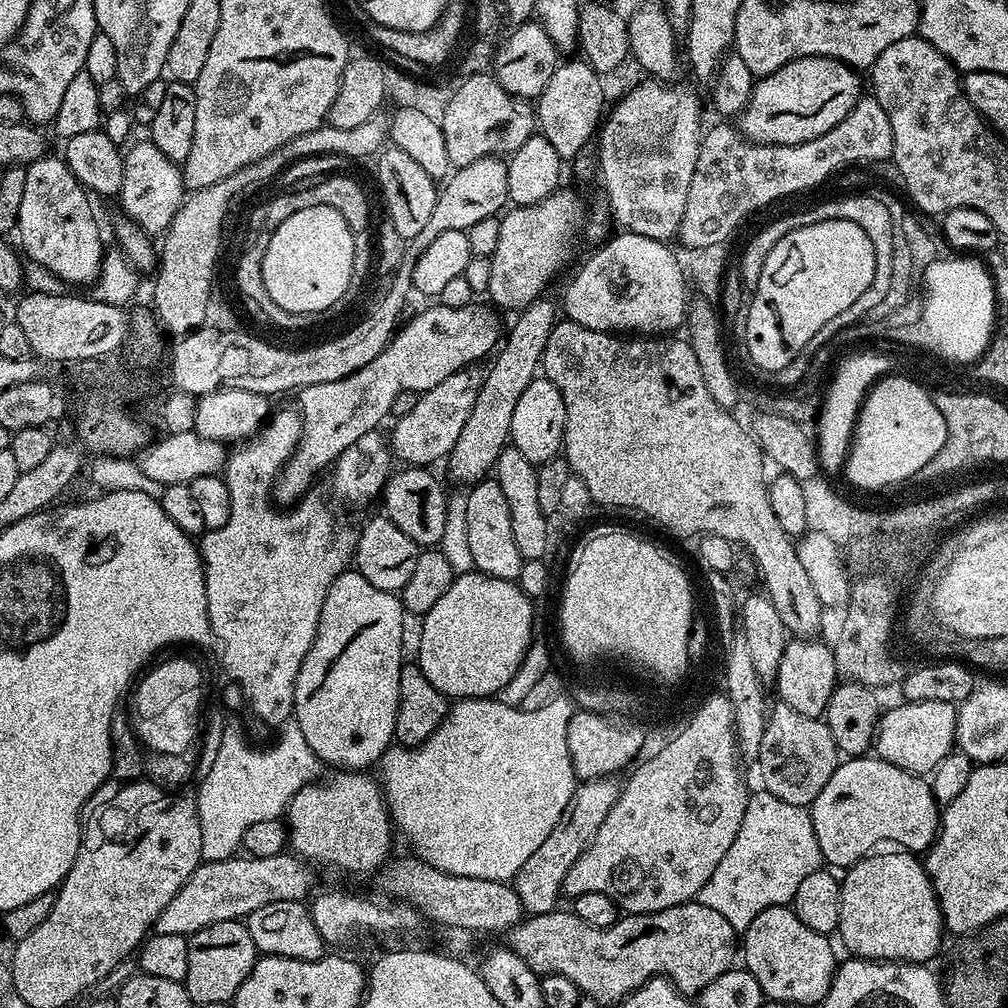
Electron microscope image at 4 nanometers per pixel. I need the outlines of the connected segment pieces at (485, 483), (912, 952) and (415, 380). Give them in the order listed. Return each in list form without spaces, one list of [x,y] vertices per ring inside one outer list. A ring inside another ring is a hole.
[[[492,478],[481,479],[469,488],[472,489],[464,504],[464,536],[468,539],[468,552],[476,563],[473,565],[485,576],[515,581],[520,567],[525,567],[526,562],[520,557],[518,542],[514,542],[514,526],[510,526],[506,494],[502,494],[502,486]]]
[[[892,850],[896,852],[880,852],[869,854],[851,868],[843,873],[840,880],[840,927],[838,937],[849,948],[853,957],[862,960],[878,960],[881,962],[903,962],[906,964],[924,964],[940,948],[940,932],[945,931],[944,918],[940,914],[940,903],[936,897],[936,892],[932,888],[932,879],[924,868],[924,861],[919,855],[913,854],[907,850]]]
[[[473,302],[466,307],[452,308],[441,304],[434,305],[403,326],[393,335],[383,351],[367,365],[338,381],[308,385],[299,391],[301,440],[299,448],[306,454],[306,462],[316,475],[324,467],[335,463],[345,451],[351,449],[364,435],[369,435],[392,411],[394,399],[403,394],[428,392],[439,382],[465,369],[470,362],[489,354],[497,347],[502,330],[498,328],[498,315],[489,305]]]

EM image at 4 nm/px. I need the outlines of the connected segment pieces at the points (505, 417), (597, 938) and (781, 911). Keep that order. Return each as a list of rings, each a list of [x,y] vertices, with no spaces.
[[[544,299],[533,300],[517,315],[520,317],[513,322],[512,329],[509,332],[507,330],[508,341],[504,340],[502,347],[495,353],[496,361],[493,362],[488,377],[486,375],[483,377],[480,395],[476,397],[476,404],[462,426],[462,434],[458,434],[458,442],[452,447],[450,453],[452,468],[456,472],[461,472],[468,482],[483,477],[487,473],[484,471],[487,468],[489,471],[495,465],[496,457],[510,440],[514,406],[518,406],[522,390],[526,390],[526,386],[530,386],[530,382],[537,379],[544,347],[558,323],[555,306]]]
[[[689,902],[687,904],[679,904],[678,906],[670,906],[666,910],[658,910],[657,912],[637,912],[635,914],[624,914],[617,918],[614,923],[605,928],[598,926],[590,926],[586,922],[582,922],[582,918],[578,918],[576,913],[571,910],[557,910],[555,912],[547,912],[546,914],[525,915],[519,924],[515,924],[509,928],[506,933],[507,947],[511,948],[514,954],[518,954],[518,958],[522,958],[522,962],[526,962],[526,966],[530,966],[540,976],[549,976],[550,974],[562,974],[565,978],[570,978],[570,982],[574,982],[574,986],[580,988],[581,993],[587,999],[597,1000],[602,1006],[619,1005],[621,1000],[630,995],[634,990],[638,990],[638,986],[642,986],[647,980],[653,976],[665,976],[683,995],[692,998],[706,986],[710,986],[710,982],[714,982],[714,978],[718,978],[722,974],[726,974],[738,960],[738,933],[732,928],[730,922],[718,914],[717,911],[704,906],[699,902]]]
[[[791,907],[762,910],[742,933],[742,964],[758,978],[758,986],[767,999],[781,1000],[790,1006],[819,1005],[826,998],[838,967],[838,959],[828,942],[828,936],[810,930]]]

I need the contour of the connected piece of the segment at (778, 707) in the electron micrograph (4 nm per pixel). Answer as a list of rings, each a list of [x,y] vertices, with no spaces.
[[[779,702],[773,704],[767,713],[768,721],[760,743],[759,783],[782,802],[810,806],[814,798],[822,794],[822,786],[830,782],[830,774],[834,774],[837,764],[841,763],[842,753],[821,717],[798,714],[798,710]]]

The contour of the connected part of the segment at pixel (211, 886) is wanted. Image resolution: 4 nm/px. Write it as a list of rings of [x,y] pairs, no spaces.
[[[283,851],[277,856],[240,859],[210,860],[199,864],[174,898],[170,898],[170,906],[158,914],[155,934],[191,934],[214,922],[247,918],[254,910],[270,906],[270,902],[303,901],[313,891],[313,869],[295,854]]]

